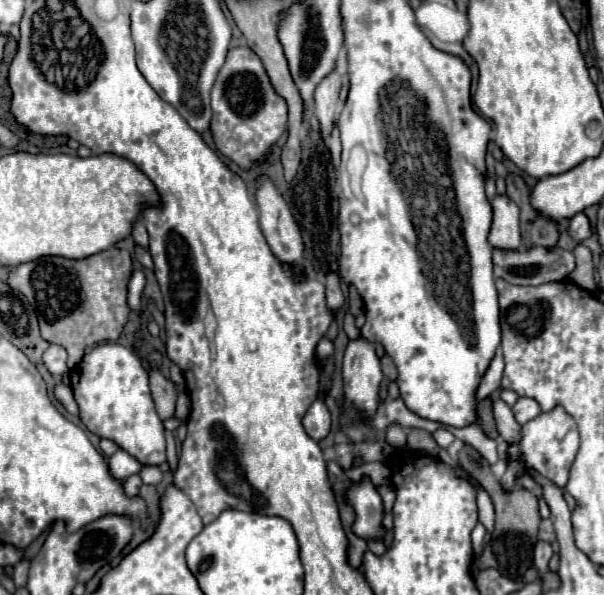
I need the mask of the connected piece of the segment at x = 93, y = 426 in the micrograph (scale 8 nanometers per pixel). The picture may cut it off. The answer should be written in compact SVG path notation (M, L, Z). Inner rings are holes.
M105 343L91 349L71 371L71 383L79 417L91 433L115 441L141 465L161 465L165 461L163 421L157 417L149 395L149 371L135 349L119 343Z

